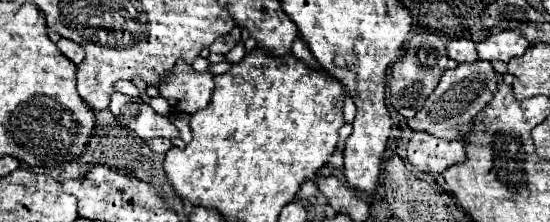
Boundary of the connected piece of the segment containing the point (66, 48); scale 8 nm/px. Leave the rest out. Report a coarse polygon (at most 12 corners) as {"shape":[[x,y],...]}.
{"shape":[[68,38],[58,40],[58,50],[74,64],[84,60],[84,50]]}

